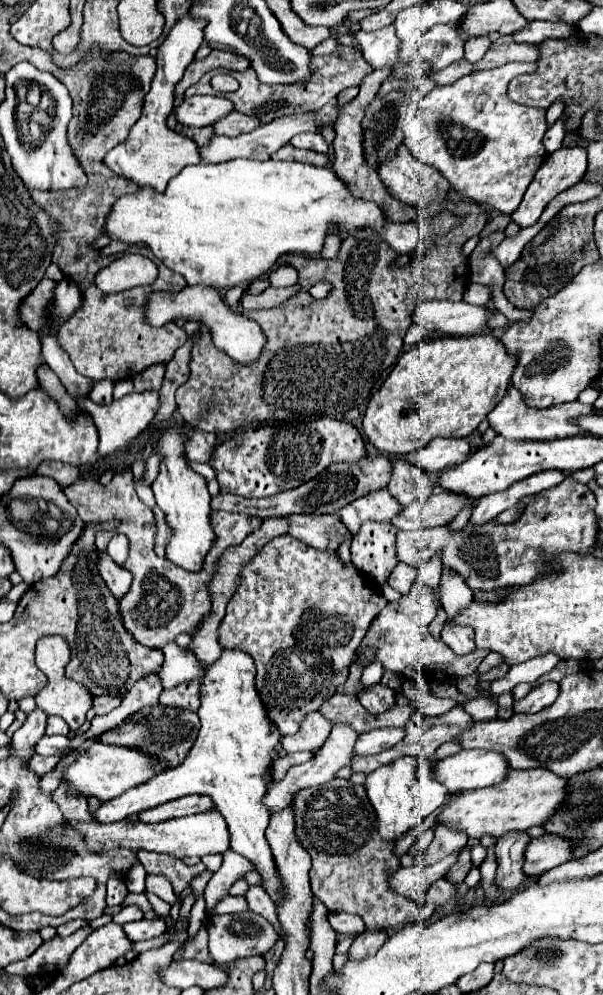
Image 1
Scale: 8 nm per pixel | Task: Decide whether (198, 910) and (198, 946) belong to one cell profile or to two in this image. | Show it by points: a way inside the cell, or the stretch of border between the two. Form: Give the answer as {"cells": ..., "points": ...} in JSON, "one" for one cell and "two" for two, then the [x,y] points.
{"cells":"two","points":[[187,941],[188,942],[188,940],[192,940],[192,938],[194,938],[194,936],[198,934],[198,930],[200,930],[202,926],[207,925]]}

